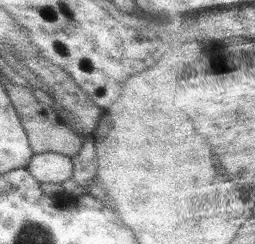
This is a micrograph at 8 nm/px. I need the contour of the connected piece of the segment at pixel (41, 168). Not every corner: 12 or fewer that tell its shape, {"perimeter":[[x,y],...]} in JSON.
{"perimeter":[[33,154],[27,170],[40,183],[64,183],[73,165],[67,156]]}

